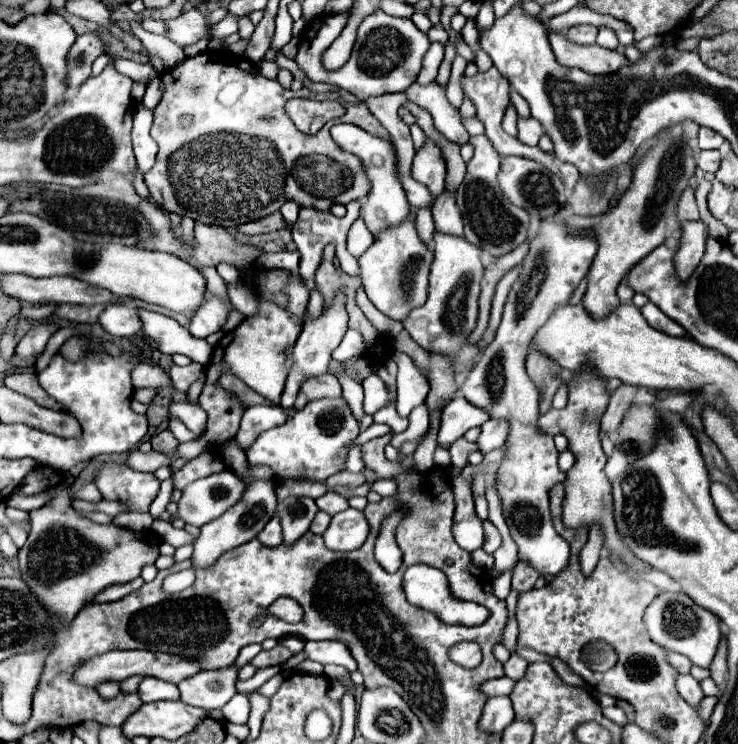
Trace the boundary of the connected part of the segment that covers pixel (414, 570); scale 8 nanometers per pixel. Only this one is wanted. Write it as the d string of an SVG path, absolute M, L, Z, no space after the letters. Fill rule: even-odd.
M415 564L415 566L409 566L405 570L405 576L403 576L403 590L405 590L405 596L407 600L413 604L413 606L419 606L423 610L429 610L433 612L439 620L443 620L445 624L463 624L463 626L475 626L475 624L483 624L489 617L487 608L476 604L475 602L465 602L465 600L459 600L455 598L451 592L449 592L449 582L447 582L447 576L437 570L437 568L431 568L427 564Z

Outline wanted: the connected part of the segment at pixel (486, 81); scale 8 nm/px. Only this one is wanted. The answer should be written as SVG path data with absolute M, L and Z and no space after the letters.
M495 66L489 68L487 72L479 72L479 74L473 76L473 78L463 78L463 92L473 100L475 108L477 108L477 118L483 120L483 124L485 124L485 134L487 134L487 138L491 140L493 148L495 148L501 156L513 154L513 156L521 156L521 158L529 158L529 160L541 162L545 168L549 168L549 170L553 170L555 174L559 174L559 170L557 170L557 166L555 166L555 156L553 156L553 154L543 152L541 148L525 146L525 144L521 144L517 138L511 138L509 134L505 134L505 132L501 130L501 118L503 118L503 112L505 112L505 108L507 108L507 104L509 104L509 88L511 88L511 86L509 86L507 78L501 76Z

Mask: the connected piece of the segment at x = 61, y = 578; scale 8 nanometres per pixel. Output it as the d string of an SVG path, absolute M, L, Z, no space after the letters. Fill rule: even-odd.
M61 492L49 504L39 510L31 510L31 532L25 546L19 550L19 570L21 578L29 584L35 596L39 596L41 604L49 610L51 616L69 622L87 602L93 602L95 594L111 584L125 584L135 580L141 574L145 564L153 564L159 558L159 538L151 532L131 532L125 528L117 528L113 524L97 524L81 514L77 514L69 506L69 496Z

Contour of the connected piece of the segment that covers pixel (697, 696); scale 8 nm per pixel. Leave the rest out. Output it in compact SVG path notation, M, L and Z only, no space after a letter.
M689 674L677 676L677 690L679 690L679 694L681 694L693 708L697 708L697 706L701 704L701 700L703 700L703 692L701 692L699 682L697 682L693 676L689 676Z

